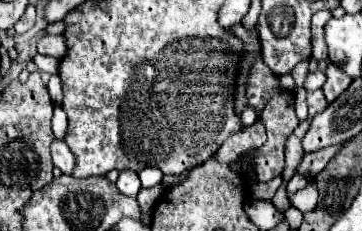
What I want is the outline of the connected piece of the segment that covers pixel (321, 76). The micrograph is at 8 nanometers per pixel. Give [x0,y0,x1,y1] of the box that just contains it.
[303,71,325,91]

